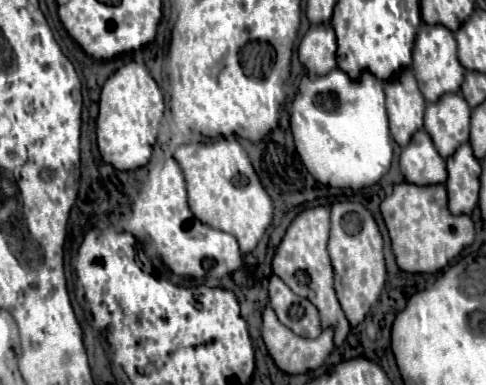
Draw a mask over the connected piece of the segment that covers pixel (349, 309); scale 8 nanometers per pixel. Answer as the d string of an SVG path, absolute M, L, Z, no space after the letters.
M336 202L330 218L328 252L336 274L336 292L340 292L340 306L350 322L358 326L370 308L378 302L386 282L386 266L382 254L382 236L374 216L358 202Z

